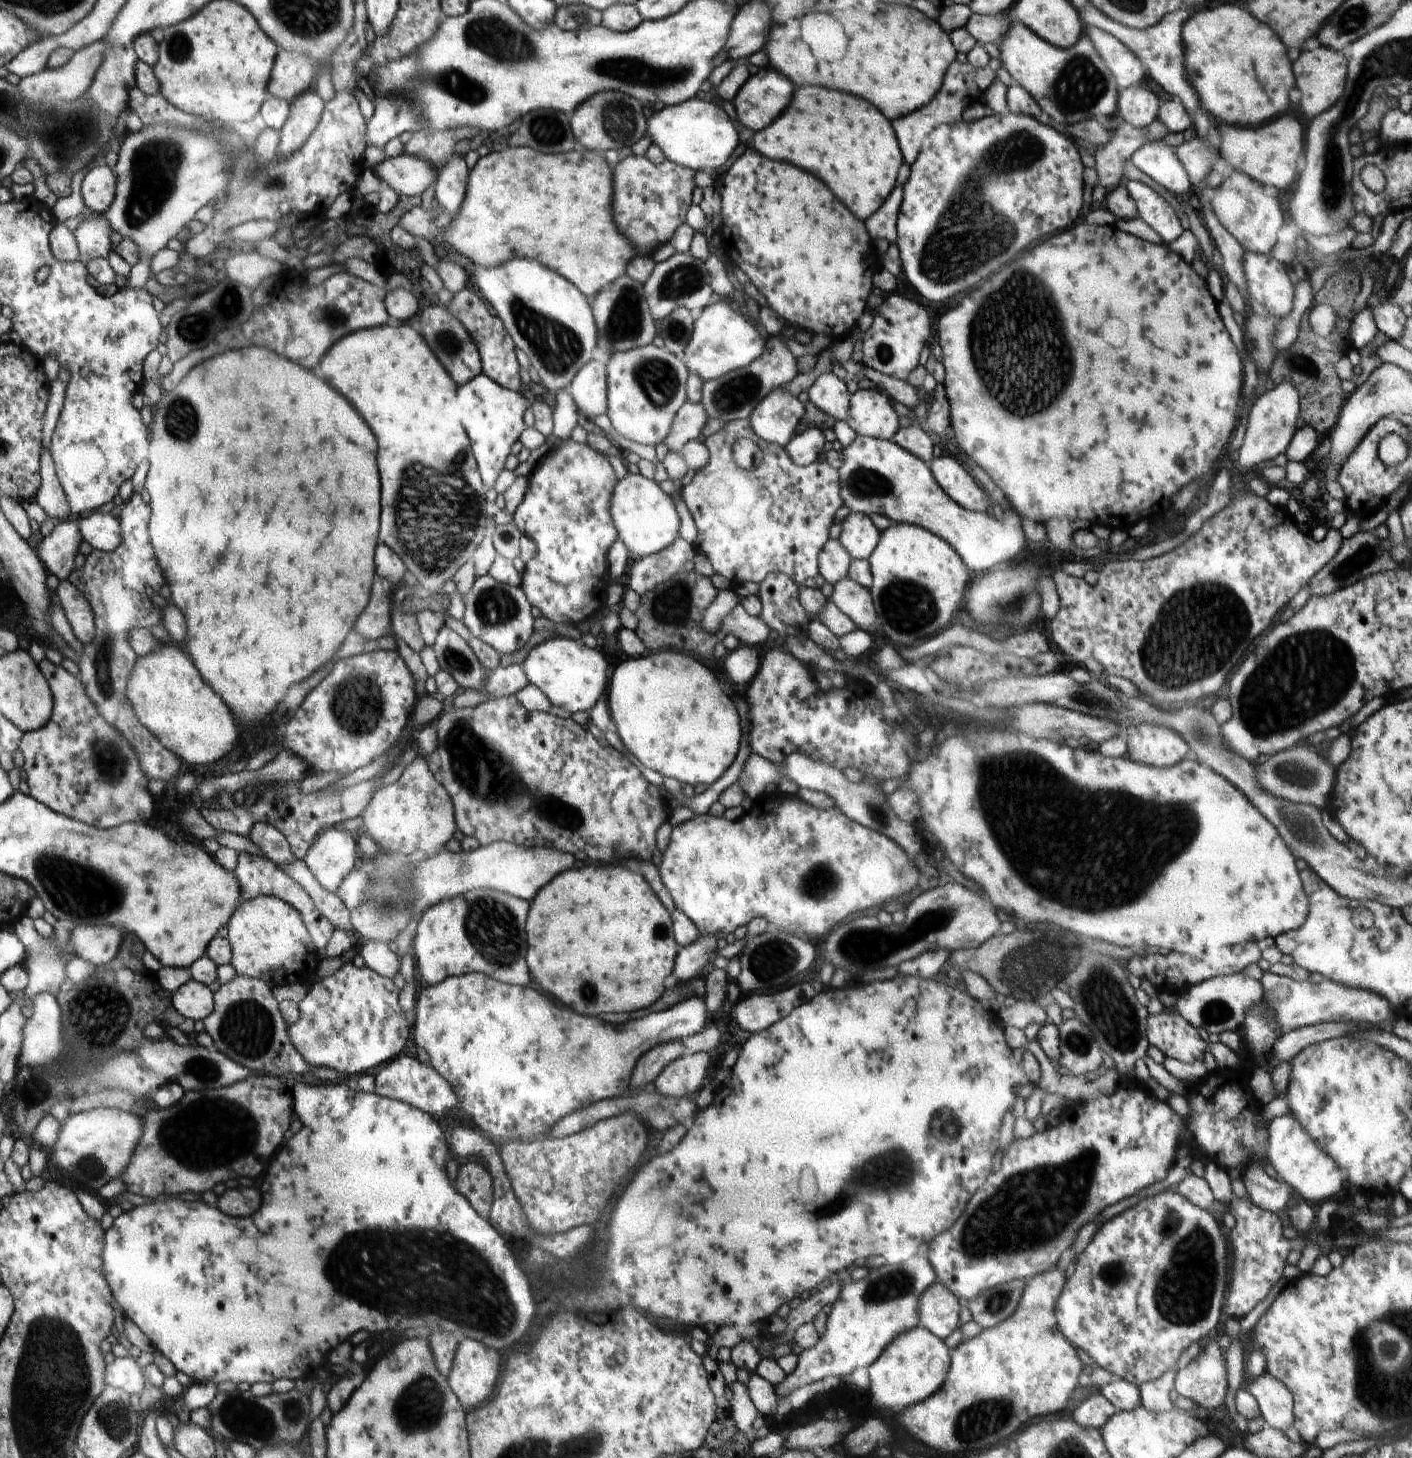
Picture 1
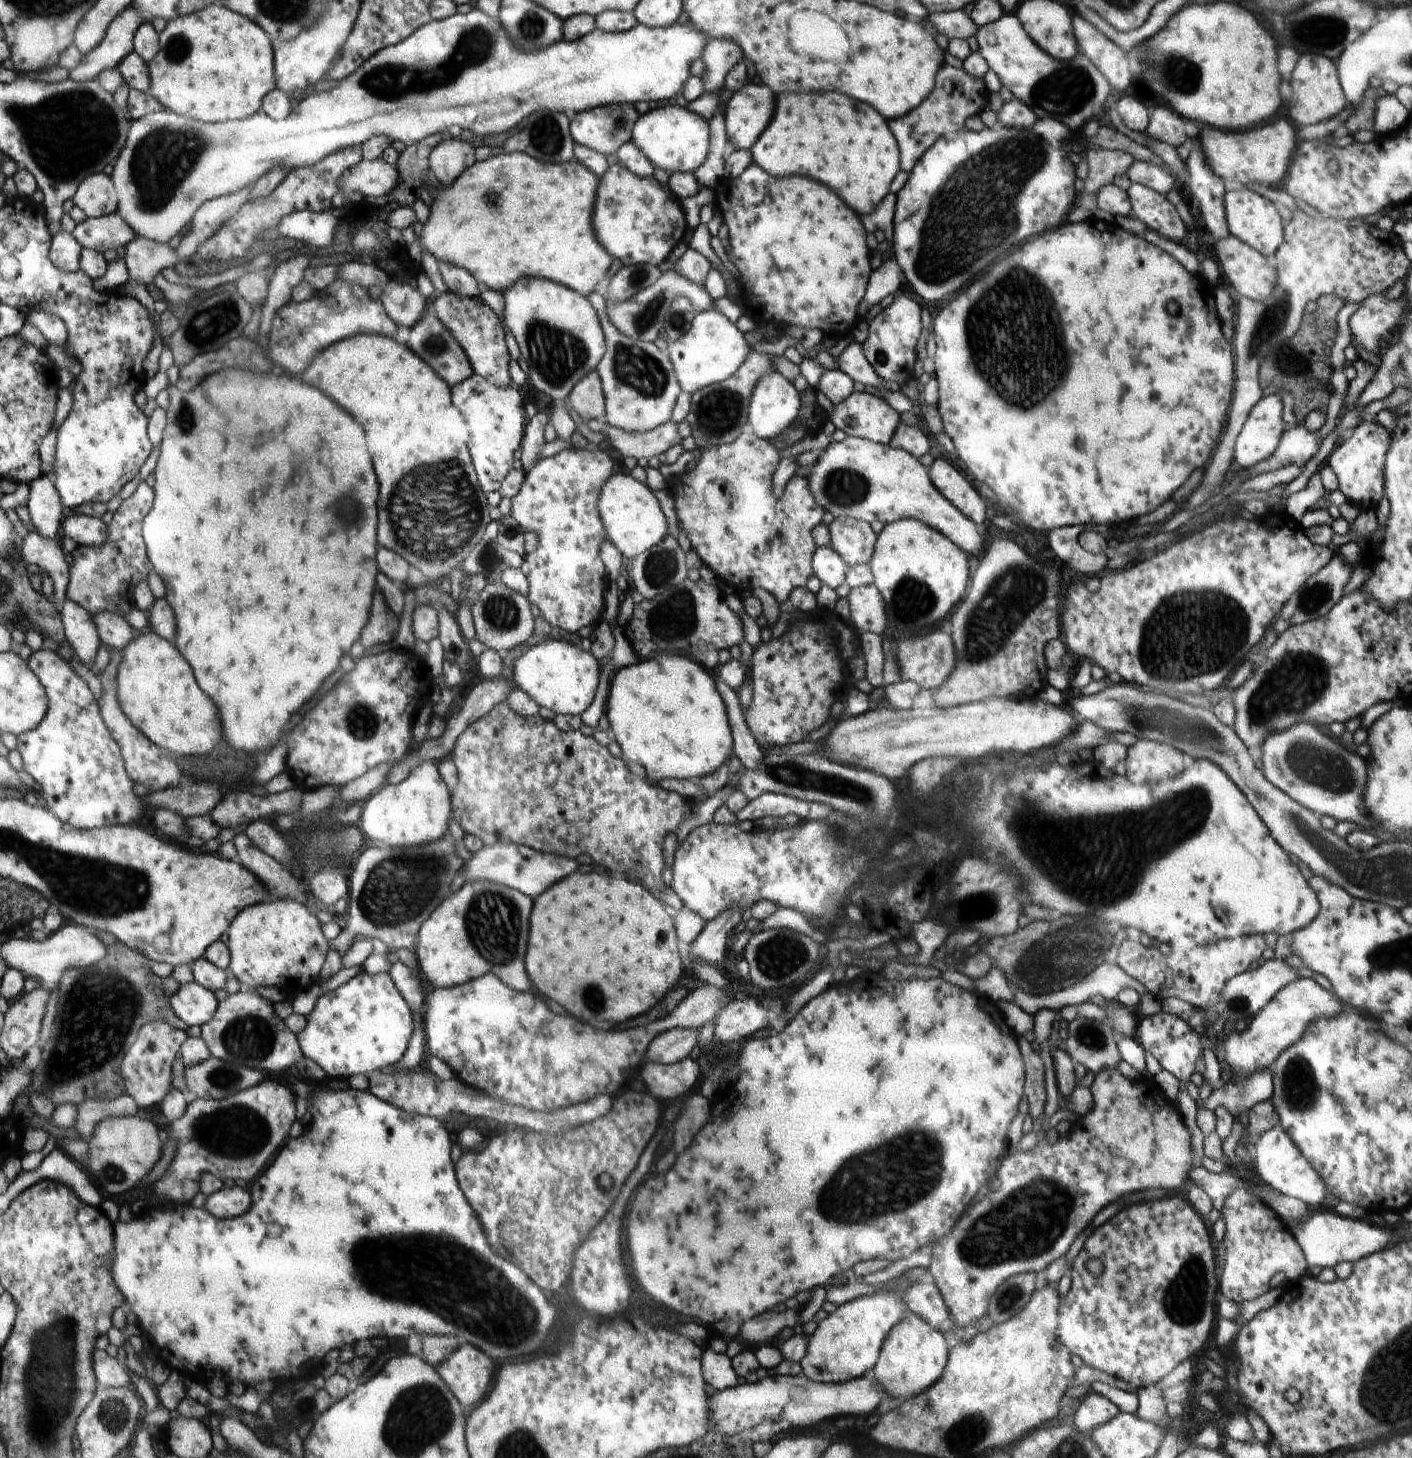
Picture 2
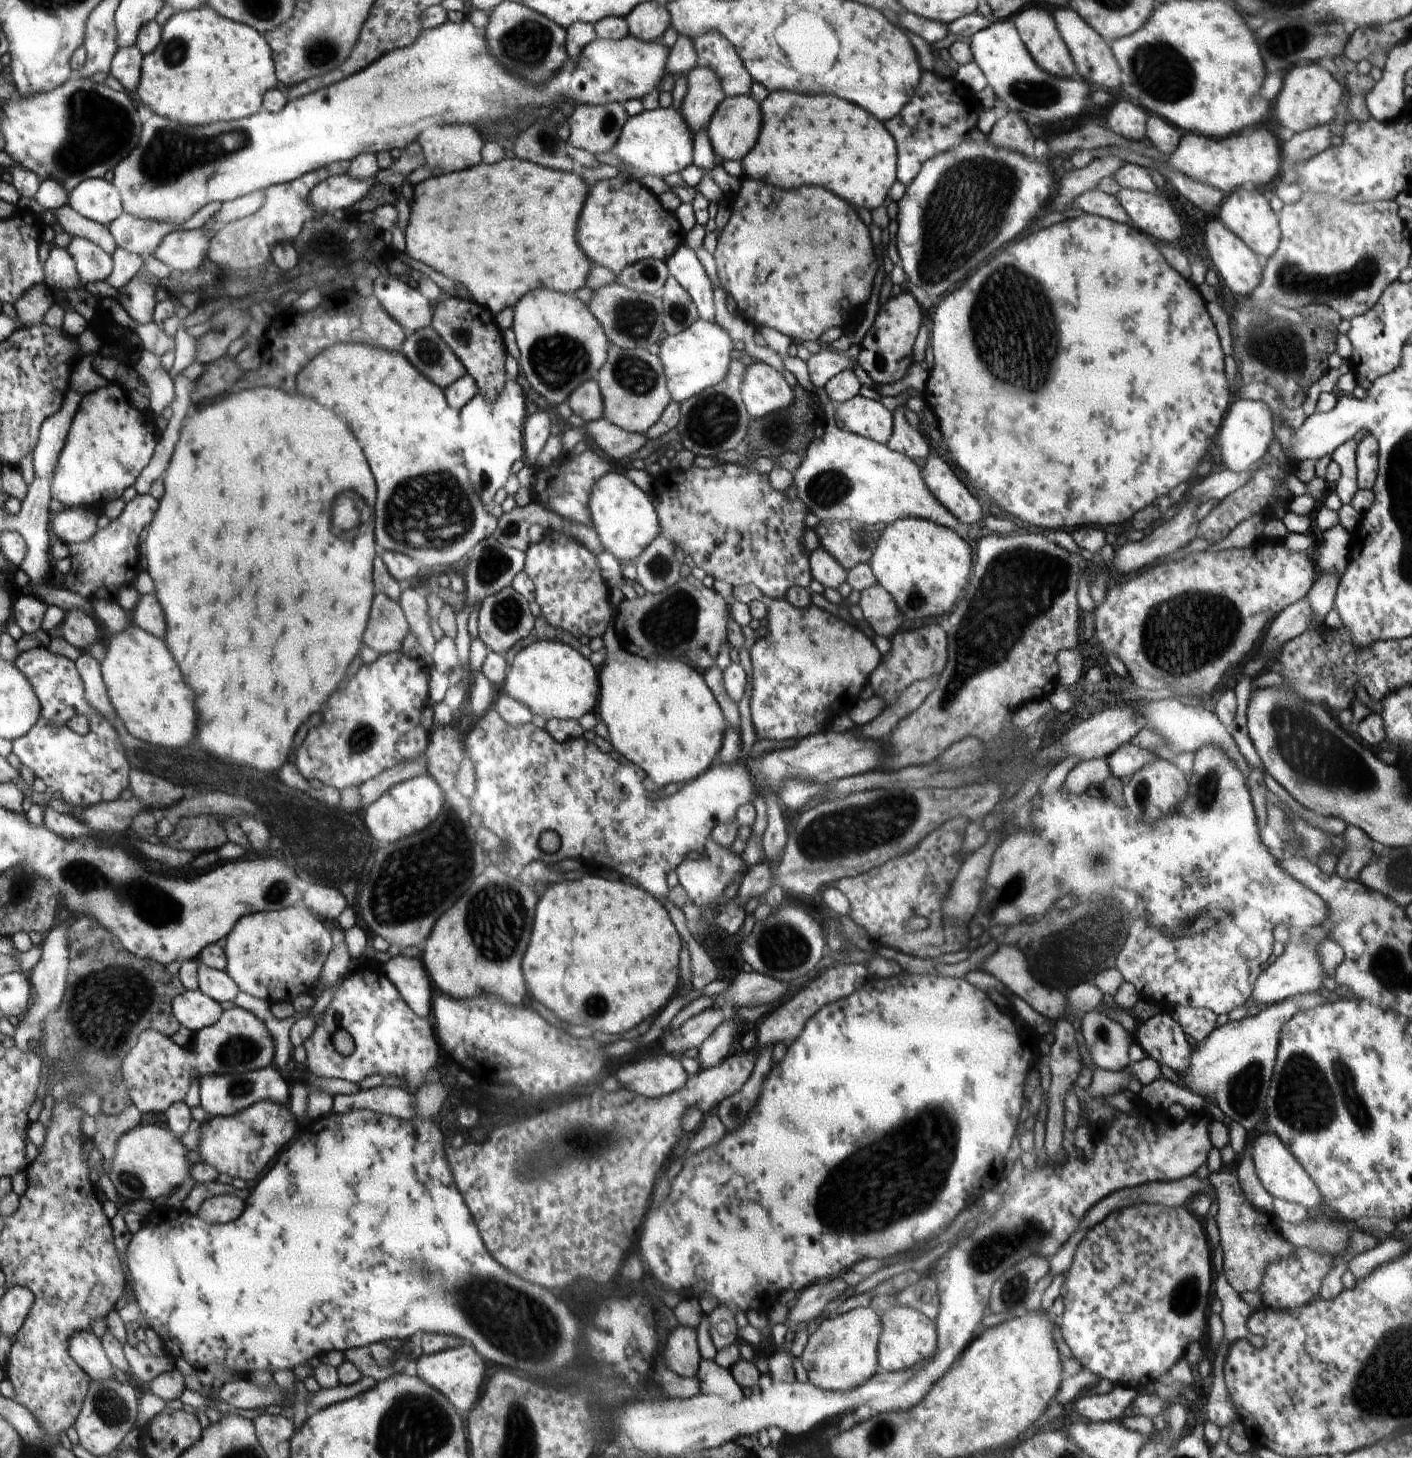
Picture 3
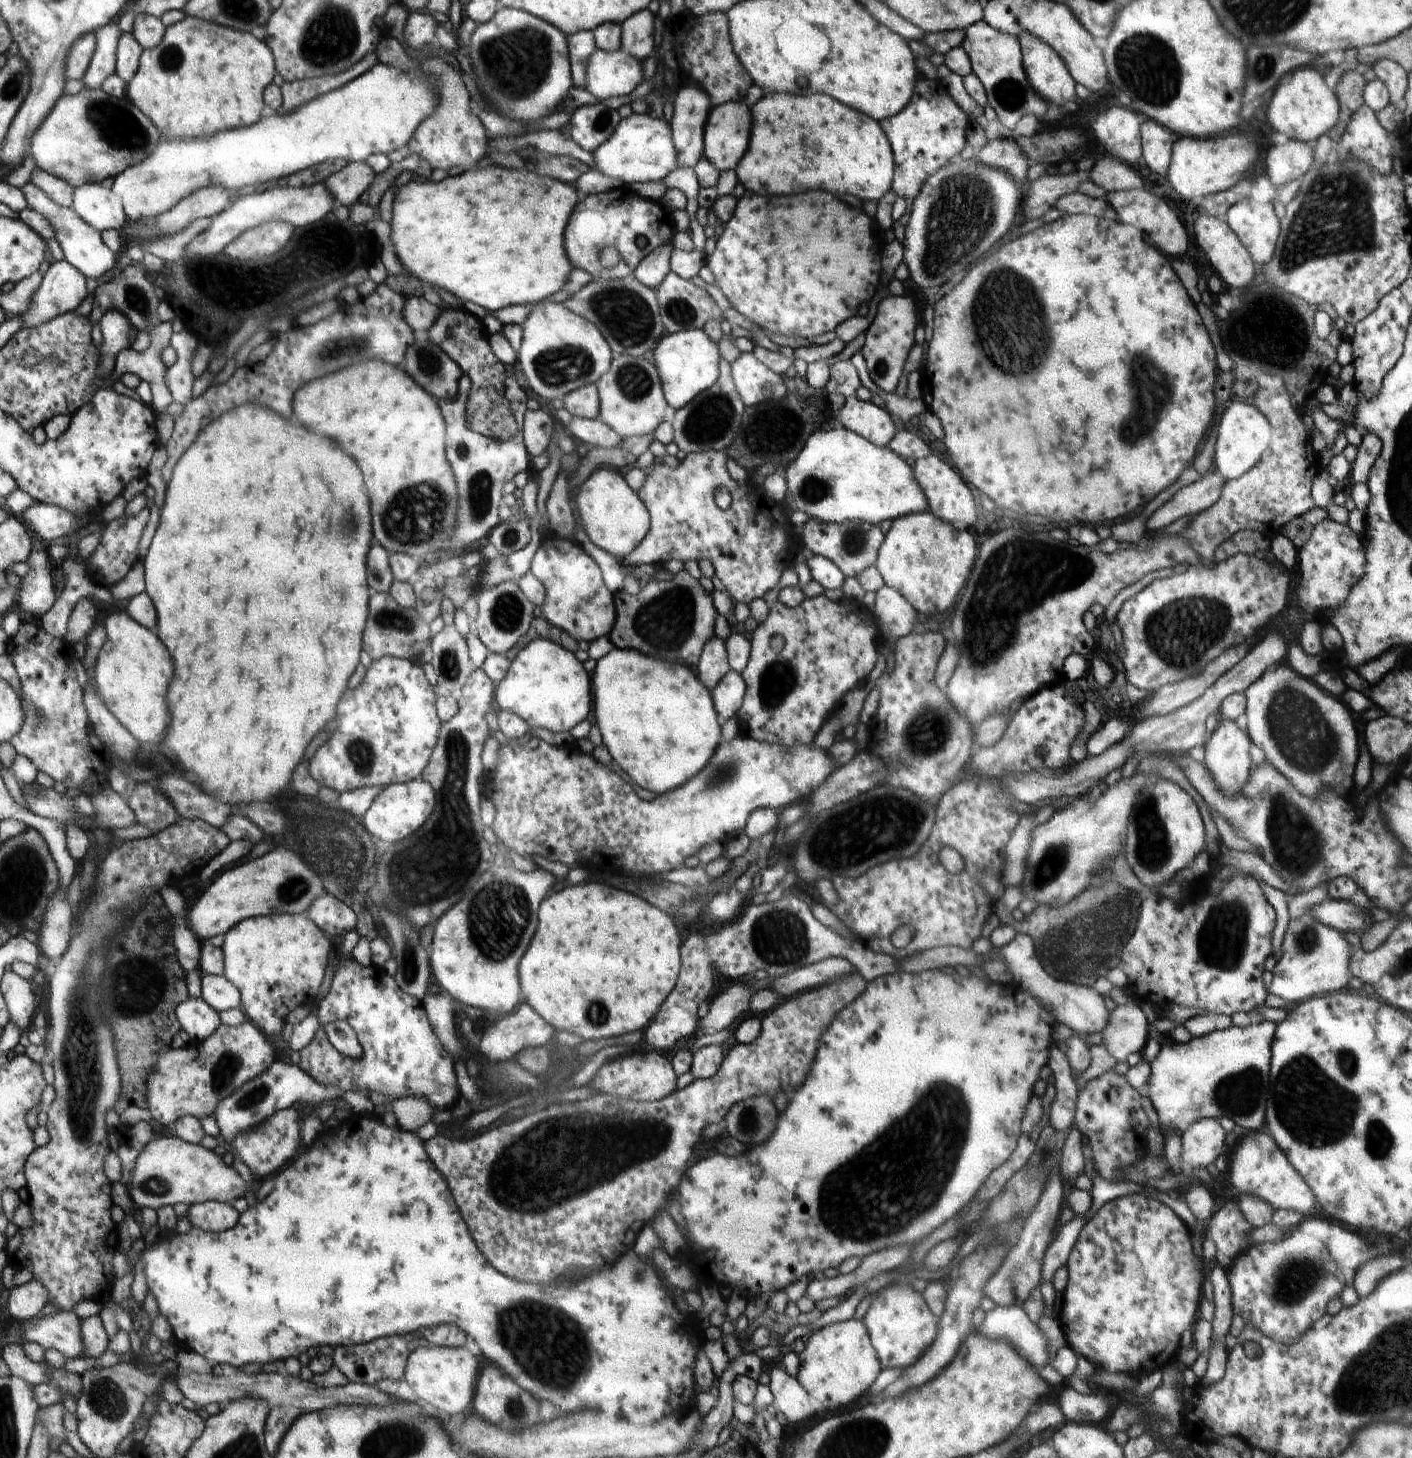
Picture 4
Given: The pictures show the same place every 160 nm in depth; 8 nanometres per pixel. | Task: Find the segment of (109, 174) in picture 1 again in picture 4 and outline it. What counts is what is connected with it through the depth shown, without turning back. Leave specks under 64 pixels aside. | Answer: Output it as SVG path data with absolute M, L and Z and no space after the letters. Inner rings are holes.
M88 183L75 189L75 203L73 206L82 218L102 232L122 228L129 224L129 216L125 209L125 200L113 188L106 188L101 183Z

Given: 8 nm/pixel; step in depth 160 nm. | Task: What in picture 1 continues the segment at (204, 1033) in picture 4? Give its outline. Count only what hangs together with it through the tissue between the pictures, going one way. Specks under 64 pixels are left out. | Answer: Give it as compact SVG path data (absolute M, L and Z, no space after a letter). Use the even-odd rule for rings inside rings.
M194 978L175 993L176 1008L186 1018L204 1020L213 1013L212 1010L215 1010L215 998L212 998L215 994L212 994L203 982Z

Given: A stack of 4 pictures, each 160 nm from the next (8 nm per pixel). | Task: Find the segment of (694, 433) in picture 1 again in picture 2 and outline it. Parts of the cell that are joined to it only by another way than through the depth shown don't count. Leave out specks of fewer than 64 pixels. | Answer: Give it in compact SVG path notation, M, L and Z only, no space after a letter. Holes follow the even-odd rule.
M674 421L665 422L654 430L645 433L630 432L612 426L605 422L601 430L609 440L609 443L620 452L622 459L628 458L652 458L675 444L680 444L682 438L678 435L678 427Z

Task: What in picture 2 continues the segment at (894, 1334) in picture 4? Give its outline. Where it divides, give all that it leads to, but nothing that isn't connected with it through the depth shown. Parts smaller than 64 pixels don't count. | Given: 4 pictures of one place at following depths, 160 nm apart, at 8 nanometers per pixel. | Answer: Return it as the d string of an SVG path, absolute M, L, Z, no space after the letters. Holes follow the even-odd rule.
M906 1306L903 1312L903 1320L891 1330L890 1336L883 1342L879 1361L873 1371L888 1396L907 1399L922 1393L922 1390L930 1388L942 1378L948 1360L948 1348L938 1329Z

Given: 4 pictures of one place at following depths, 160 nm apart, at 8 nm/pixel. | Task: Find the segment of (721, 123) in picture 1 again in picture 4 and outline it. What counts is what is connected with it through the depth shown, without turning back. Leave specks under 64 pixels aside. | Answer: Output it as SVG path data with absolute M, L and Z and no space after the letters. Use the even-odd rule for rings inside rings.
M632 113L624 118L612 136L593 152L593 158L594 169L610 178L620 179L624 184L661 181L678 165L671 127L664 118L655 119L646 113Z

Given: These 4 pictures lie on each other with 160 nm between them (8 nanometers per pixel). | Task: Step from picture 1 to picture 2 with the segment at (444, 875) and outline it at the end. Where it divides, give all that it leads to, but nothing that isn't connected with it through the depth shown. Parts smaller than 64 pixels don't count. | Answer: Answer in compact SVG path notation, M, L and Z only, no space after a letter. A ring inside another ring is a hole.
M519 844L484 845L467 864L470 878L480 878L482 882L500 883L516 888L522 894L528 894L530 898L538 898L544 890L548 890L552 884L560 882L574 870L578 870L578 864L570 858L560 858L556 854L548 854L534 850L532 847Z

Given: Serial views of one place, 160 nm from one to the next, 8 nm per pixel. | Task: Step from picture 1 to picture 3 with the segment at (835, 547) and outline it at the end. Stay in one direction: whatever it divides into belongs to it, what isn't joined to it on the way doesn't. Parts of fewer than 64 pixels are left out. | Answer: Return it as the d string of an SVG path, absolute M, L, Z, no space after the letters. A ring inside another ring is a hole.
M822 547L812 552L812 578L815 578L825 588L837 589L847 579L847 572L842 565Z

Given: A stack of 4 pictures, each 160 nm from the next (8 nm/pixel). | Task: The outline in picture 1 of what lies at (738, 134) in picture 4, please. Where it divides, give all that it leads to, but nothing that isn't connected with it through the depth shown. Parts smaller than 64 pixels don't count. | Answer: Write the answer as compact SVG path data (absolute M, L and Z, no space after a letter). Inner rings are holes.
M768 66L760 67L757 74L750 76L749 81L739 91L739 95L732 104L738 120L746 128L760 131L780 117L780 110L784 110L790 104L792 92L794 92L794 86L784 76L780 76L778 70L773 67L768 68Z

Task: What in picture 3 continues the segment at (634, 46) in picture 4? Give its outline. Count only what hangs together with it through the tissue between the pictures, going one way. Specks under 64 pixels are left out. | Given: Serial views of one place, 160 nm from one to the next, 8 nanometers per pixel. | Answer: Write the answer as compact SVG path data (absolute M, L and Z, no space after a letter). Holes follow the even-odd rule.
M657 1L645 2L635 8L627 18L630 36L646 42L656 42L671 23L671 14L663 4Z

